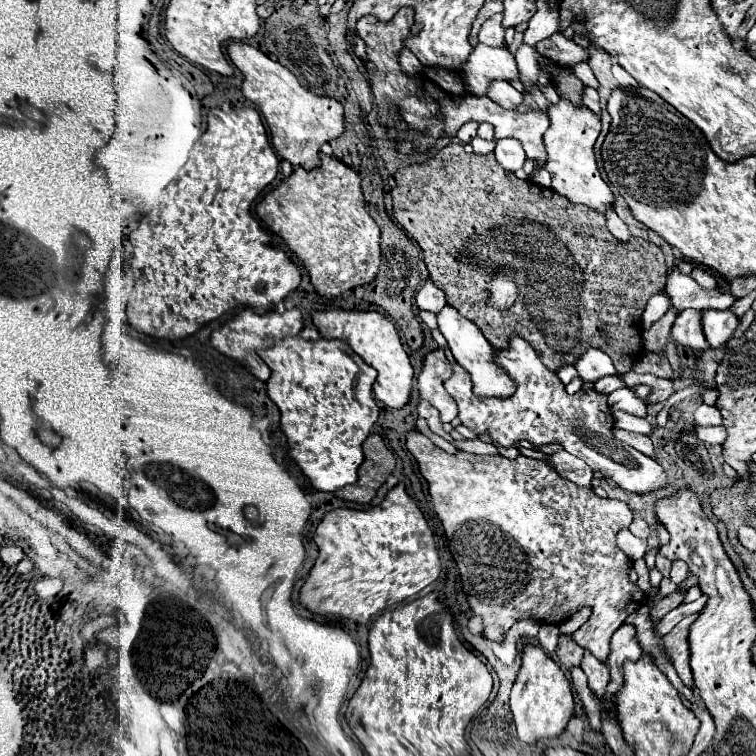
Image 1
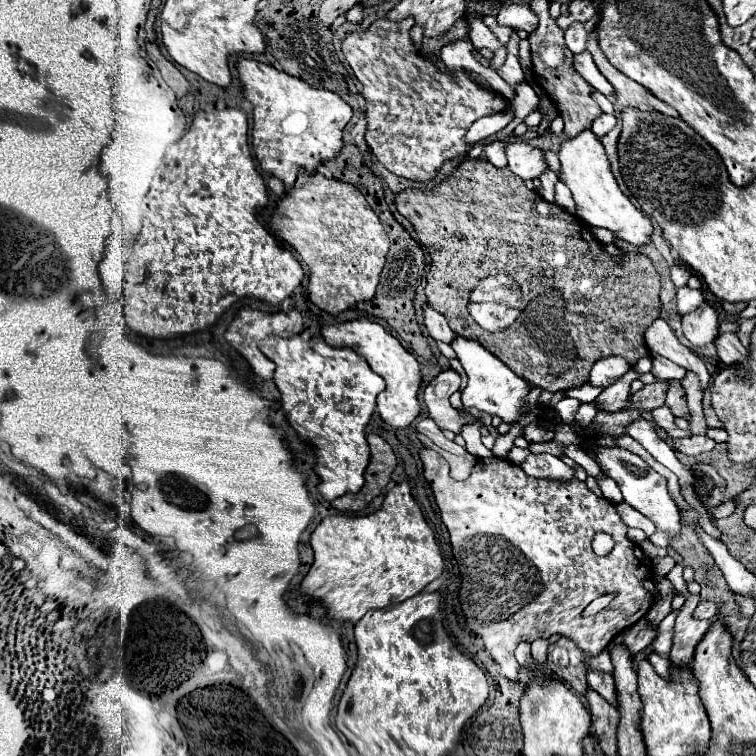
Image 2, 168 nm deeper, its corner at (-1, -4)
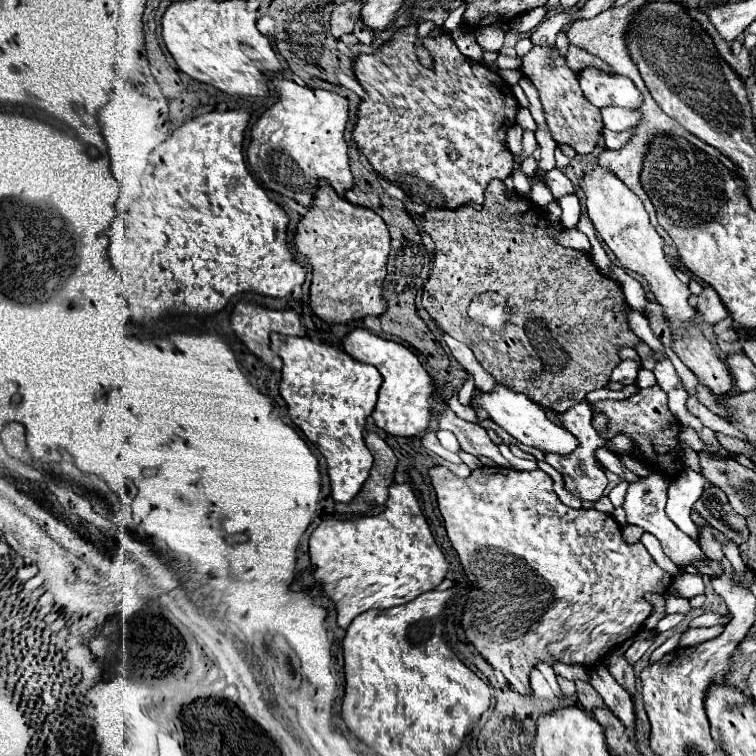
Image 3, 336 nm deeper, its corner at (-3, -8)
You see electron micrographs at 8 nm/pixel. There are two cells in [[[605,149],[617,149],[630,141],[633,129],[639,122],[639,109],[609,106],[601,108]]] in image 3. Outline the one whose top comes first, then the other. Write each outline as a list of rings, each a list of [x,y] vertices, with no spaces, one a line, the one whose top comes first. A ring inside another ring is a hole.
[[[609,106],[601,108],[604,127],[612,131],[626,131],[634,129],[639,122],[639,109],[621,108]]]
[[[603,128],[602,138],[604,139],[605,149],[617,149],[624,146],[625,142],[630,141],[633,129],[626,131],[612,131],[609,128]]]

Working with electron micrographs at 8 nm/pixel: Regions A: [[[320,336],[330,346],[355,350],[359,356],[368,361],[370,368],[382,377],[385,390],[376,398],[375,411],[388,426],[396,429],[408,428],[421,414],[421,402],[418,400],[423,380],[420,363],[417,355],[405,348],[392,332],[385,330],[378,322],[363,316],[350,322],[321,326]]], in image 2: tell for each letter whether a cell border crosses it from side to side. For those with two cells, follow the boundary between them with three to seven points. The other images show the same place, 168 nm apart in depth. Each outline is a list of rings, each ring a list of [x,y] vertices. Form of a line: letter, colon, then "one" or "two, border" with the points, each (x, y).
A: one

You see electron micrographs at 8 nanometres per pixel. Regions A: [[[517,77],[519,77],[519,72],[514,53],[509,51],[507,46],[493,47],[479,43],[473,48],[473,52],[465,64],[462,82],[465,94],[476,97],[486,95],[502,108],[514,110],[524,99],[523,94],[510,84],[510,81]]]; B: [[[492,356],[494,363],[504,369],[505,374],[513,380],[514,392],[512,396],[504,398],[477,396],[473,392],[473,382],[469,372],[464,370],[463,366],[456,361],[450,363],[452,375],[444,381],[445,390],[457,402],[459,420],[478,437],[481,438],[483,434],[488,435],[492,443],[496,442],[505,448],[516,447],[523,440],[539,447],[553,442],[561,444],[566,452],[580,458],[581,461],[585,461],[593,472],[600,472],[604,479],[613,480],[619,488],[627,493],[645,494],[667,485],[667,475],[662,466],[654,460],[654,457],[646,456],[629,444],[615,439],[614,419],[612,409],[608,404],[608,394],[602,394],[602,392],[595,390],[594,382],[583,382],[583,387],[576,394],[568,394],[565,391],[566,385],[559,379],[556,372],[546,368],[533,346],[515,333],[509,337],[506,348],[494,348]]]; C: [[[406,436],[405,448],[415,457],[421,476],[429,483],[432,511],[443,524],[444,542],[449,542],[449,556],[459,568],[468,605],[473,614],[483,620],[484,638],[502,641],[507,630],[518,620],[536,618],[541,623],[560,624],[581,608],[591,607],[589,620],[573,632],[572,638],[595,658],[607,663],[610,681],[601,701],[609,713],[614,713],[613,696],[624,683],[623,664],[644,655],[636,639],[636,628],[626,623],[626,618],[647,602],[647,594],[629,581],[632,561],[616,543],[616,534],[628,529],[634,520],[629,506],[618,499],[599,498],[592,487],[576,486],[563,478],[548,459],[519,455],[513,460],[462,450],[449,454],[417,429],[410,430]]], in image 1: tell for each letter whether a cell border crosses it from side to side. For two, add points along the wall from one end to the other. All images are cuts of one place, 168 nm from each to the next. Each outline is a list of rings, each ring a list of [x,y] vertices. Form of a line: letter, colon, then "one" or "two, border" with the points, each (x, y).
A: two, border (509, 81), (506, 79), (493, 79), (486, 87), (486, 94)
B: one
C: two, border (625, 623), (612, 634), (609, 640), (609, 652), (606, 662)

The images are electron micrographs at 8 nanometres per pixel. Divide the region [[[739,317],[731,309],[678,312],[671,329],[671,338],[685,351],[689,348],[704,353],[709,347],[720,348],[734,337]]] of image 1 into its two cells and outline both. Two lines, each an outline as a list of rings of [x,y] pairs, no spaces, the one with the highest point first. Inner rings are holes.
[[[688,308],[678,312],[670,333],[673,342],[681,349],[684,346],[685,351],[690,348],[704,353],[710,347],[703,333],[699,310]]]
[[[705,309],[700,312],[703,333],[710,347],[720,348],[734,337],[740,319],[731,309]]]

